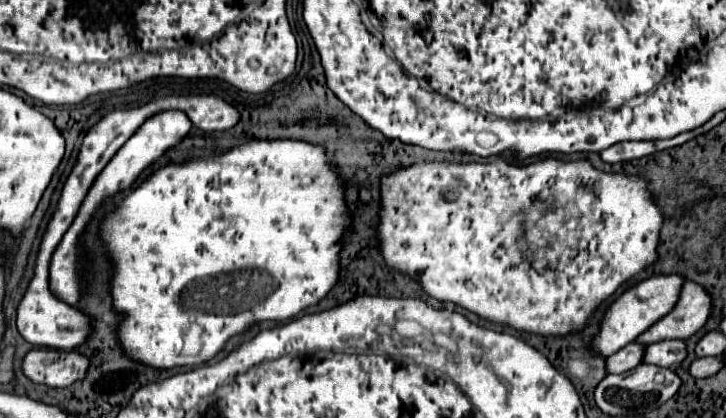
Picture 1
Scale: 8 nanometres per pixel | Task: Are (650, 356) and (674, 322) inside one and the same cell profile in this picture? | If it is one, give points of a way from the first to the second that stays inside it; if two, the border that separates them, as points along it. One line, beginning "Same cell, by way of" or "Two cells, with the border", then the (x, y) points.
Two cells, with the border (646, 344), (658, 343), (659, 341), (664, 340), (686, 340)

